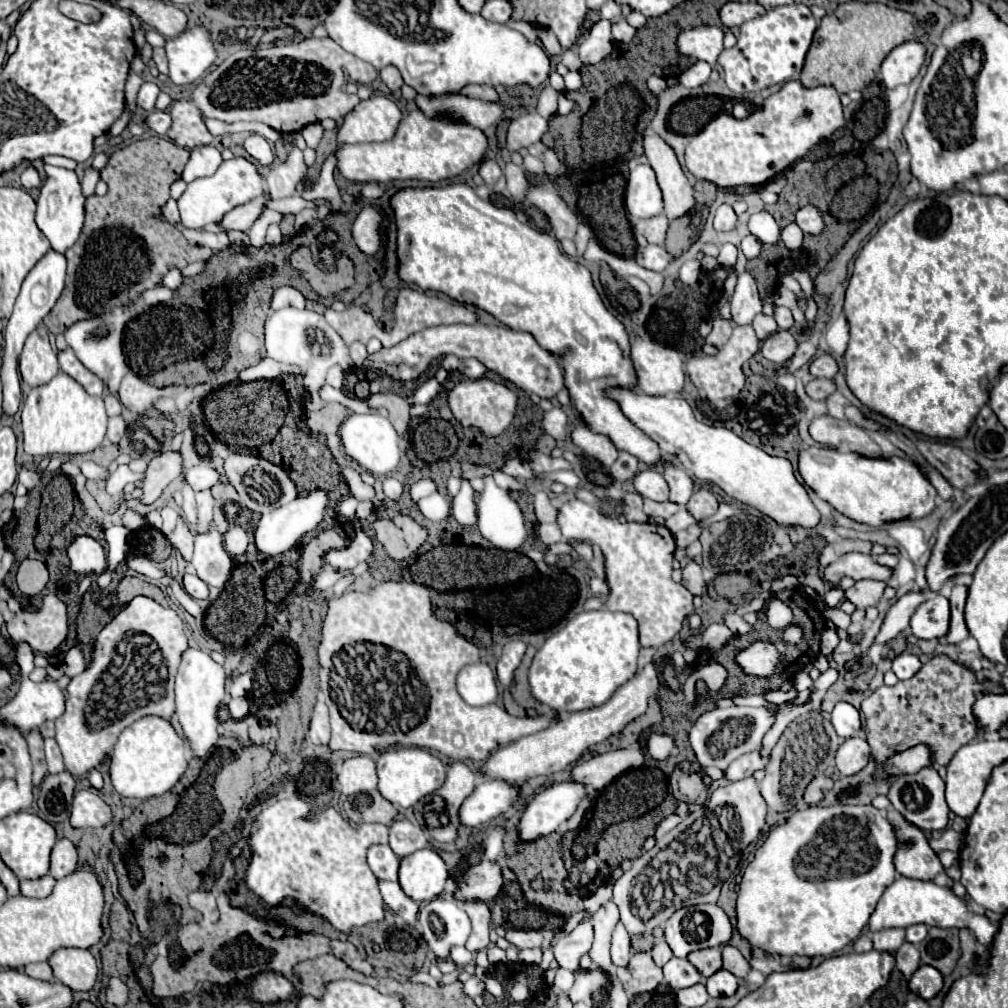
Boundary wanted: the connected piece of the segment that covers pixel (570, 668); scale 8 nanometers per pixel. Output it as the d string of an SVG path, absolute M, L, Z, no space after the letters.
M585 610L537 650L529 668L533 698L557 712L587 710L605 704L611 694L637 672L639 626L631 614Z

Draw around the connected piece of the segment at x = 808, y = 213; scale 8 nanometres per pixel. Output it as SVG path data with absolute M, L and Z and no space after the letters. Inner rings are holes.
M805 206L801 208L797 214L795 214L795 222L797 226L803 230L803 232L809 232L809 234L819 234L823 230L823 218L821 218L821 212L815 208L815 206Z

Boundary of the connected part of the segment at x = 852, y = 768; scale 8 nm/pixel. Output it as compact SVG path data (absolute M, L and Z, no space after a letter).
M863 736L849 738L839 746L837 756L835 756L835 766L841 774L853 776L867 766L869 756L871 756L871 750L869 750L869 744L865 742Z

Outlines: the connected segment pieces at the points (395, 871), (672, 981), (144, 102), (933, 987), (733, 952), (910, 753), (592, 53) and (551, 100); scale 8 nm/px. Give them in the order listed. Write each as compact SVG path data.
M371 846L367 862L379 880L399 880L399 858L395 856L395 852L391 852L389 846Z
M671 958L663 966L663 974L665 974L665 982L673 990L691 988L691 984L701 982L701 976L699 976L699 972L695 972L695 966L689 960L681 960L681 958Z
M145 82L145 84L141 86L141 90L139 90L137 104L139 104L143 110L151 112L151 110L155 108L155 100L157 100L157 96L159 96L159 88L157 88L157 84L155 84L155 82Z
M921 966L913 974L913 978L909 982L909 990L923 1000L931 1000L943 990L943 976L939 970L935 970L931 966Z
M723 946L723 968L725 970L729 970L733 976L737 976L737 978L747 978L747 974L749 974L749 970L751 970L751 966L749 966L749 962L743 958L743 954L737 950L737 948L733 948L733 946Z
M919 744L915 748L909 748L905 752L899 752L895 756L891 756L885 764L883 764L883 776L893 774L893 776L901 776L901 774L913 774L919 772L921 768L931 766L929 762L929 750L927 746Z
M607 20L597 22L589 36L579 44L579 58L583 64L597 64L601 62L613 48L611 40L611 24Z
M545 84L543 90L541 90L541 96L539 96L539 104L537 104L537 112L543 116L543 118L551 118L555 112L557 112L557 98L559 98L561 92L557 92L551 84Z

